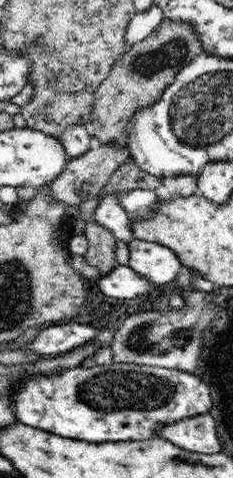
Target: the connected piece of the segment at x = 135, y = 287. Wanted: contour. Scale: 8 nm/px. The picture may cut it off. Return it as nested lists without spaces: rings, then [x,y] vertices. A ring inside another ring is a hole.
[[[118,266],[105,277],[98,278],[97,287],[105,297],[112,299],[135,299],[150,290],[147,278],[139,276],[128,266]]]

